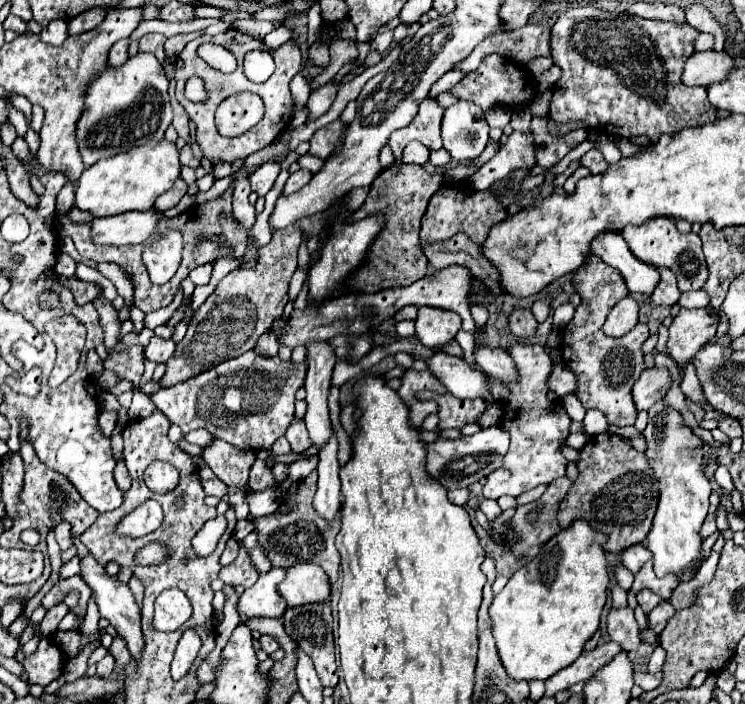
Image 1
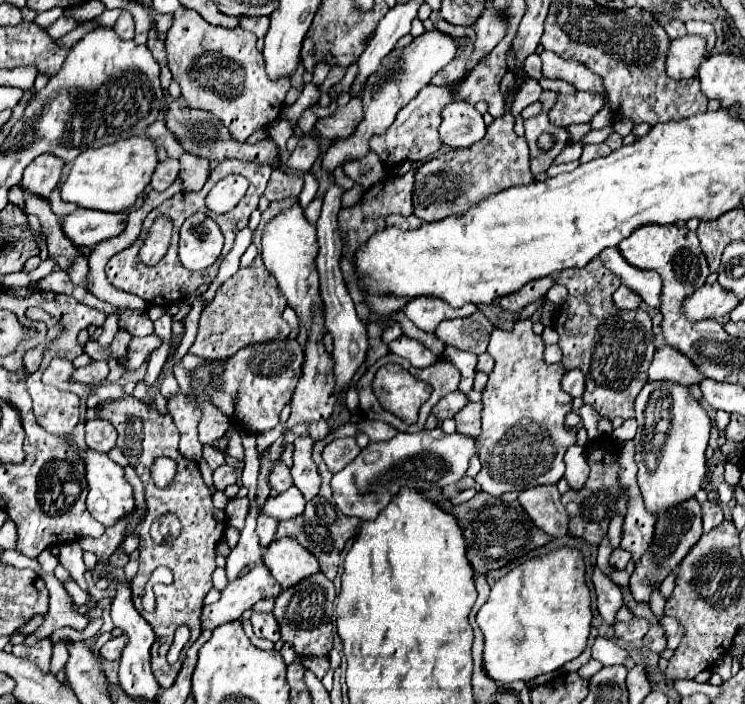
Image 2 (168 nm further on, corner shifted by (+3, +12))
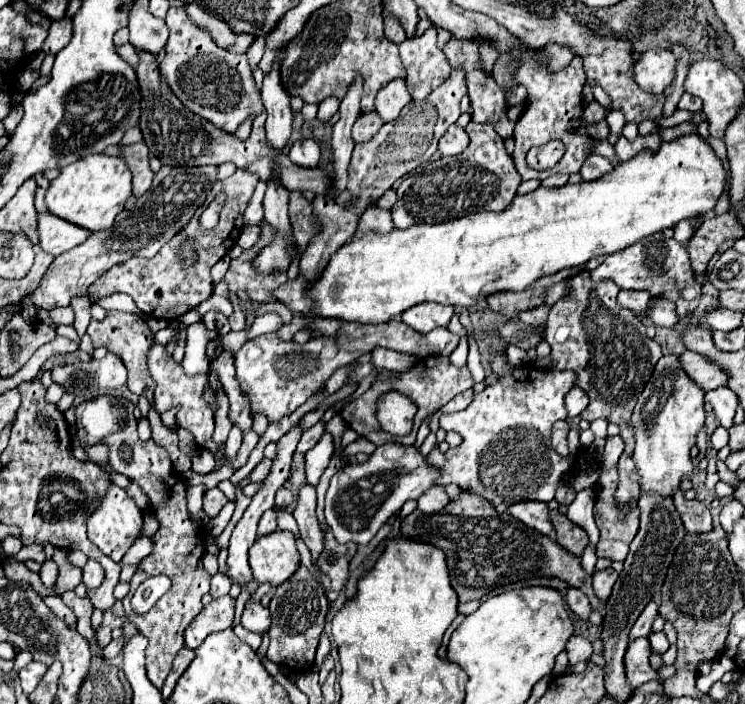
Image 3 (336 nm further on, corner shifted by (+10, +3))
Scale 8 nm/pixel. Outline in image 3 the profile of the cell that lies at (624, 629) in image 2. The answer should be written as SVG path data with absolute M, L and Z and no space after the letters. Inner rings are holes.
M650 601L630 631L630 643L636 641L636 637L646 637L652 631L652 621L656 615L658 615L658 605L654 601Z

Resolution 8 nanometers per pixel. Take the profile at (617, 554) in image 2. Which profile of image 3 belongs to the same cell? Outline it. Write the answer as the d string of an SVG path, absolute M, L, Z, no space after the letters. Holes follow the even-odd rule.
M604 569L594 573L594 591L600 599L606 599L612 593L612 587L618 579L618 573L614 569Z

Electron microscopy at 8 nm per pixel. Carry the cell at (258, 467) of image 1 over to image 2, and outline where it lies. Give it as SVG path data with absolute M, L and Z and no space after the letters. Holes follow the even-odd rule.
M283 462L275 464L275 472L271 472L271 488L277 492L285 492L291 486L293 486L293 480L291 480L289 468Z

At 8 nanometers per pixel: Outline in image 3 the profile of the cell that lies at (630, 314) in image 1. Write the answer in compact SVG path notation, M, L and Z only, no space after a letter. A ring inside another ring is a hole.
M620 291L618 293L618 303L634 313L644 311L648 305L648 299L650 299L648 291Z

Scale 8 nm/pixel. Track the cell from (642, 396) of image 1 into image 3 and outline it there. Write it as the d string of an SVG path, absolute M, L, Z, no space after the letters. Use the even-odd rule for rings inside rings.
M684 351L680 355L680 367L684 369L684 373L688 373L688 377L692 377L692 381L696 381L696 385L706 391L726 385L726 375L722 373L722 369L706 361L704 357L698 357L696 353Z

